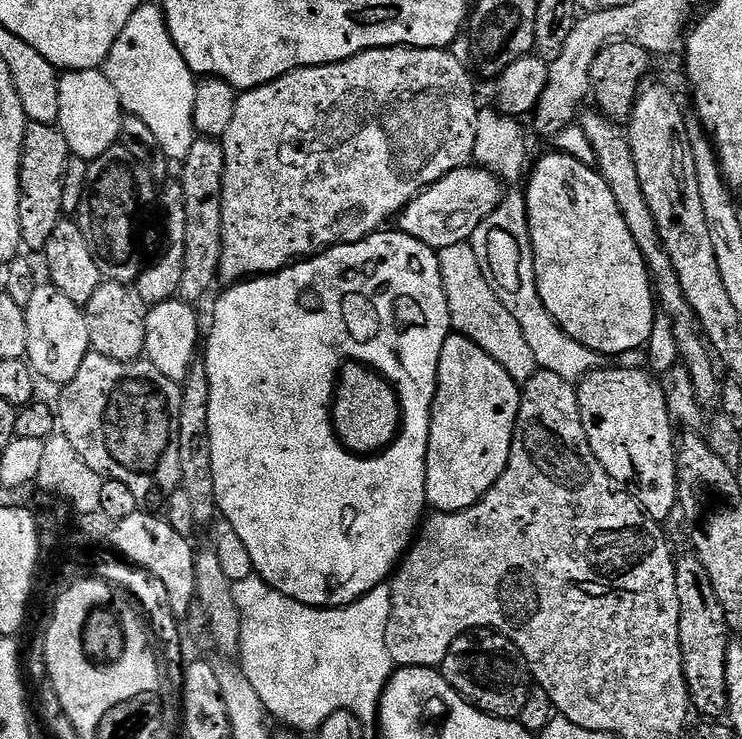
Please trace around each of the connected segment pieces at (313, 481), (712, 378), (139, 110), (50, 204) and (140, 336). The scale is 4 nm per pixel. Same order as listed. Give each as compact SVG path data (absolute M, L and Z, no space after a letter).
M381 230L349 244L335 244L333 248L325 248L306 260L296 260L280 272L272 272L269 276L253 276L247 280L233 283L216 300L216 309L212 312L212 329L208 332L208 345L203 345L202 362L206 366L206 374L210 382L210 458L214 458L214 494L219 515L230 526L238 538L250 550L250 560L255 575L261 576L274 590L282 595L294 598L312 608L340 608L343 604L352 604L360 600L366 593L373 592L379 584L385 583L393 575L394 569L401 563L407 553L422 521L425 519L428 495L426 494L426 462L428 461L428 435L432 421L432 403L436 397L436 379L438 378L438 362L442 358L442 346L446 346L446 338L452 332L452 319L448 309L448 295L442 286L442 270L437 249L426 246L418 238L410 238L406 233L393 230Z
M585 111L579 117L578 123L586 138L590 138L590 146L594 146L595 165L601 178L606 182L606 186L610 186L610 194L614 194L614 202L618 202L618 210L622 210L622 218L626 218L626 226L630 226L630 234L634 234L634 242L638 242L638 250L646 262L649 276L652 277L652 286L658 297L659 307L672 319L680 360L692 373L692 382L696 386L696 399L704 406L719 405L722 376L718 371L717 361L700 331L700 321L696 319L694 310L690 310L690 302L686 302L686 294L682 294L682 286L678 286L678 274L674 270L674 262L670 262L670 254L666 254L662 246L662 238L658 234L658 222L654 222L650 202L646 202L646 194L642 194L642 182L638 180L638 166L634 166L634 154L630 150L628 133L617 121L611 120L603 112L591 111Z
M146 2L122 26L118 42L102 65L104 77L118 90L120 106L129 116L142 118L156 139L155 147L169 161L184 161L198 139L194 126L194 94L198 77L186 66L186 58L178 54L178 46L170 38L164 10L159 3Z
M29 123L24 130L24 145L20 151L20 201L18 202L18 218L20 219L20 238L25 249L36 254L43 253L50 242L50 234L54 234L54 226L62 218L62 182L66 174L66 166L70 159L68 143L60 133L59 127L51 124Z
M117 280L101 282L98 290L94 290L94 298L90 298L86 305L91 351L106 354L106 358L114 358L118 362L141 359L146 346L145 313L144 299L135 287L119 284Z

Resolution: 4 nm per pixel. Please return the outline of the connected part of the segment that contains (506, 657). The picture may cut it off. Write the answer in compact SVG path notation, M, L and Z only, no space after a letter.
M473 630L459 636L446 654L442 674L455 692L460 693L469 704L487 716L496 716L500 720L516 720L522 714L522 705L526 702L526 694L530 687L528 664L515 642L507 640L500 632Z

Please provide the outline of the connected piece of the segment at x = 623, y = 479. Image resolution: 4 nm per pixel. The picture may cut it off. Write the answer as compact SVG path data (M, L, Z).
M605 366L597 372L591 372L579 381L576 393L578 406L582 414L582 426L586 426L586 438L594 458L602 462L606 474L617 484L627 488L628 493L640 503L641 508L657 522L664 519L678 508L678 489L676 487L676 450L677 441L672 440L674 417L668 410L668 398L662 384L655 375L645 369L630 370Z

